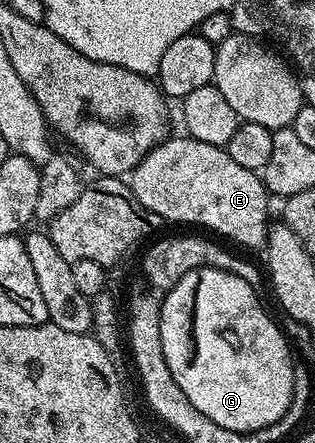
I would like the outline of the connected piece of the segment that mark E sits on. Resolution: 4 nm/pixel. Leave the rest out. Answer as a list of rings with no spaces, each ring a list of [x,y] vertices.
[[[168,137],[135,165],[129,175],[133,196],[164,223],[188,222],[191,228],[204,226],[212,230],[207,231],[212,235],[220,234],[215,236],[228,238],[223,240],[236,242],[247,250],[266,247],[269,195],[262,177],[254,170],[241,168],[224,147],[182,137]]]

